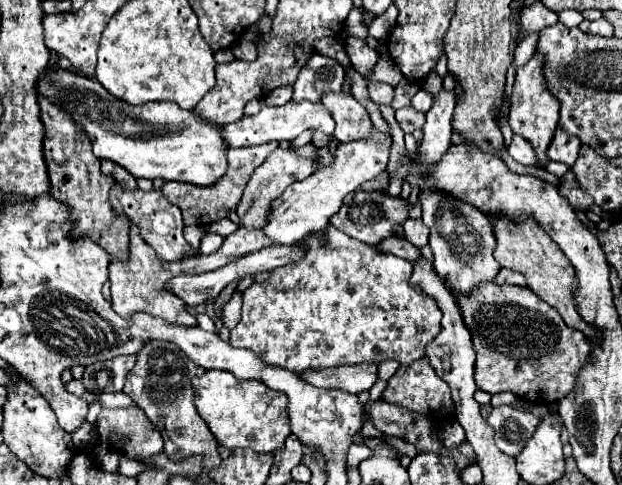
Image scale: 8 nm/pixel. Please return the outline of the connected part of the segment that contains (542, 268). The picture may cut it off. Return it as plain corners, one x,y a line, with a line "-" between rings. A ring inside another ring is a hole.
493,219
493,223
495,223
495,237
497,237
495,259
499,261
499,265
523,273
527,287
531,291
535,291
545,303
555,307
569,327
585,333
589,339
597,339
599,329
591,327
589,323
585,323
581,319
575,299
573,299
573,293
577,289
575,269
571,267
569,259
565,259
565,255
561,255
559,247
553,243
553,239
549,239
549,235
537,223
533,225
533,221
525,223
525,227
517,227
515,223
499,221
499,219

